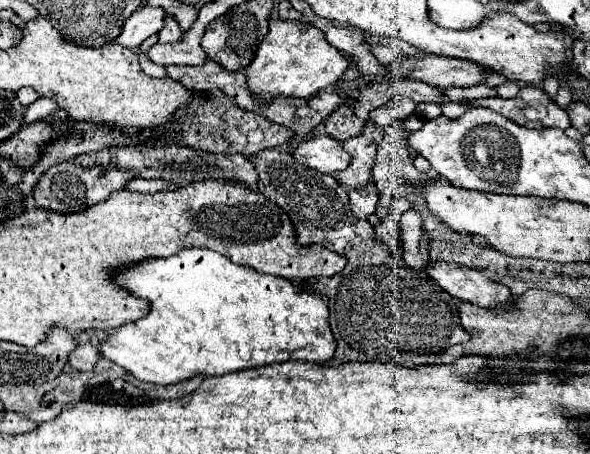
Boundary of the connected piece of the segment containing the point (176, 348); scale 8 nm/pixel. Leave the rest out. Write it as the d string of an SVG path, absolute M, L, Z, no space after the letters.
M189 247L173 257L143 259L131 265L117 267L111 273L111 283L137 299L149 301L149 313L133 323L121 325L99 343L99 353L131 371L137 379L155 385L171 385L189 379L197 373L225 375L233 371L303 359L325 363L335 355L335 337L329 327L327 299L323 295L301 291L287 279L255 273L249 267L231 263L227 257L211 251Z

